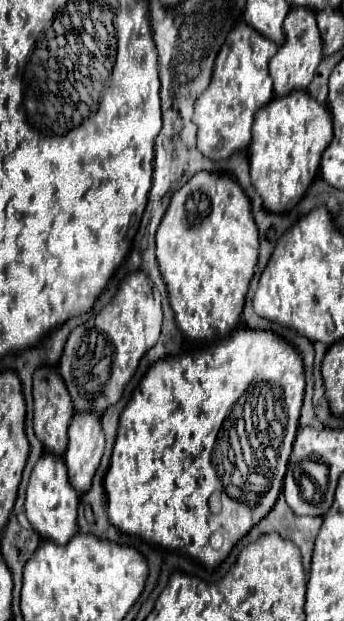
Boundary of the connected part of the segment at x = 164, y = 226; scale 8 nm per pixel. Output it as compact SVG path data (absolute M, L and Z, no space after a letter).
M197 172L183 188L179 188L157 230L157 262L167 286L175 322L191 340L219 340L229 336L243 312L245 294L253 278L259 256L259 232L251 214L249 198L239 182L229 174Z

